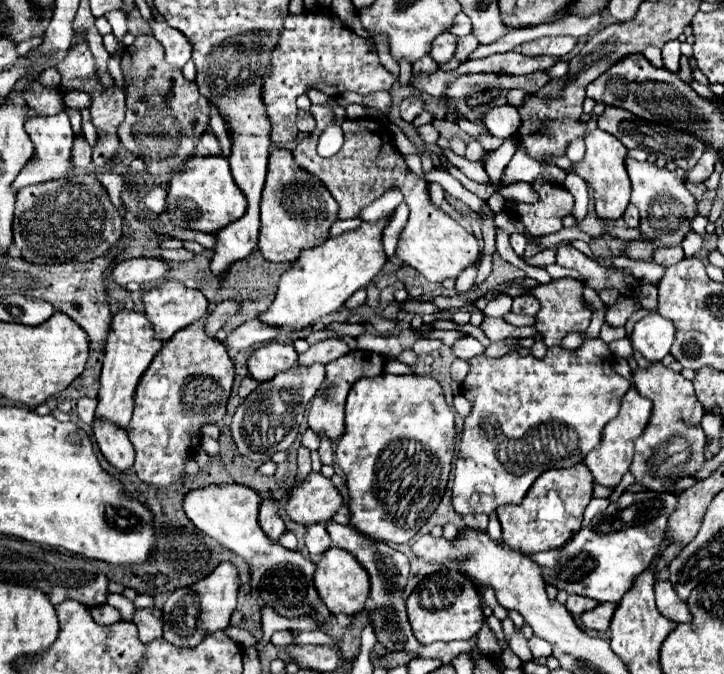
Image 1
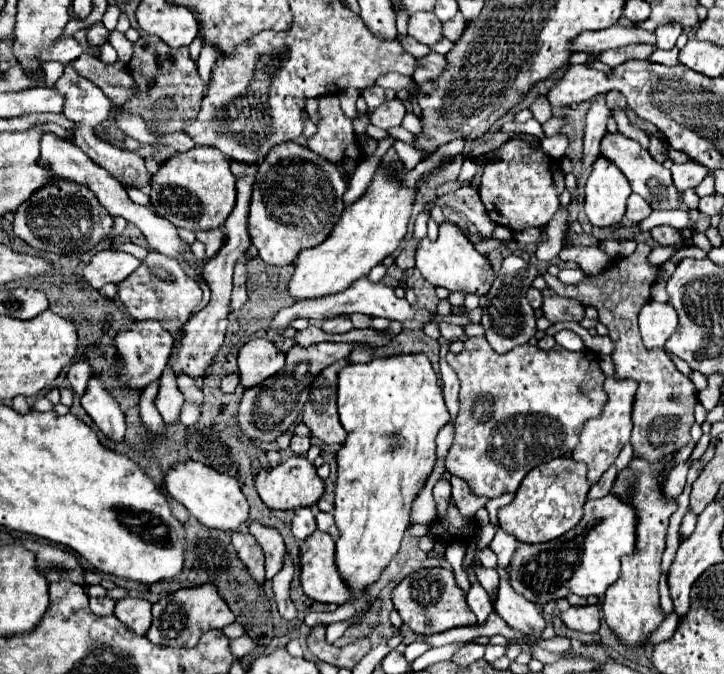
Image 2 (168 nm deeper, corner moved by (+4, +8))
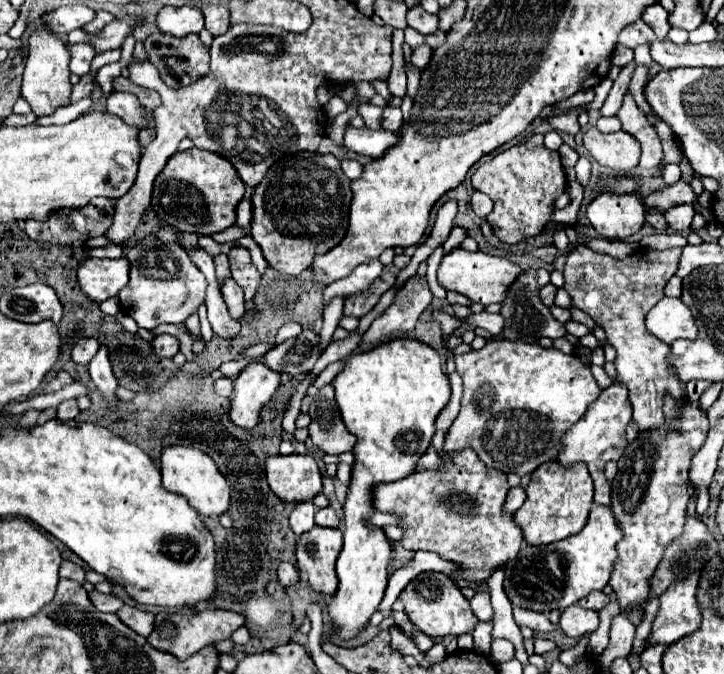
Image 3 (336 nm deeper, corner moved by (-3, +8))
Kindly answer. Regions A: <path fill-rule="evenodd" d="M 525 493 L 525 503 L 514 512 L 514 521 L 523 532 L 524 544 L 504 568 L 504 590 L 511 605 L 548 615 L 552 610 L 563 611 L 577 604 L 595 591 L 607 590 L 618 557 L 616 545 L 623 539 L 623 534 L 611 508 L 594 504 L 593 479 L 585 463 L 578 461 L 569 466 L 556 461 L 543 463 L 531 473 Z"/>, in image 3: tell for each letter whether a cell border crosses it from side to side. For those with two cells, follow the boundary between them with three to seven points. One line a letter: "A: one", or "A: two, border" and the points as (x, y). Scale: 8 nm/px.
A: two, border (593, 502), (586, 522), (576, 533), (543, 545), (524, 544)

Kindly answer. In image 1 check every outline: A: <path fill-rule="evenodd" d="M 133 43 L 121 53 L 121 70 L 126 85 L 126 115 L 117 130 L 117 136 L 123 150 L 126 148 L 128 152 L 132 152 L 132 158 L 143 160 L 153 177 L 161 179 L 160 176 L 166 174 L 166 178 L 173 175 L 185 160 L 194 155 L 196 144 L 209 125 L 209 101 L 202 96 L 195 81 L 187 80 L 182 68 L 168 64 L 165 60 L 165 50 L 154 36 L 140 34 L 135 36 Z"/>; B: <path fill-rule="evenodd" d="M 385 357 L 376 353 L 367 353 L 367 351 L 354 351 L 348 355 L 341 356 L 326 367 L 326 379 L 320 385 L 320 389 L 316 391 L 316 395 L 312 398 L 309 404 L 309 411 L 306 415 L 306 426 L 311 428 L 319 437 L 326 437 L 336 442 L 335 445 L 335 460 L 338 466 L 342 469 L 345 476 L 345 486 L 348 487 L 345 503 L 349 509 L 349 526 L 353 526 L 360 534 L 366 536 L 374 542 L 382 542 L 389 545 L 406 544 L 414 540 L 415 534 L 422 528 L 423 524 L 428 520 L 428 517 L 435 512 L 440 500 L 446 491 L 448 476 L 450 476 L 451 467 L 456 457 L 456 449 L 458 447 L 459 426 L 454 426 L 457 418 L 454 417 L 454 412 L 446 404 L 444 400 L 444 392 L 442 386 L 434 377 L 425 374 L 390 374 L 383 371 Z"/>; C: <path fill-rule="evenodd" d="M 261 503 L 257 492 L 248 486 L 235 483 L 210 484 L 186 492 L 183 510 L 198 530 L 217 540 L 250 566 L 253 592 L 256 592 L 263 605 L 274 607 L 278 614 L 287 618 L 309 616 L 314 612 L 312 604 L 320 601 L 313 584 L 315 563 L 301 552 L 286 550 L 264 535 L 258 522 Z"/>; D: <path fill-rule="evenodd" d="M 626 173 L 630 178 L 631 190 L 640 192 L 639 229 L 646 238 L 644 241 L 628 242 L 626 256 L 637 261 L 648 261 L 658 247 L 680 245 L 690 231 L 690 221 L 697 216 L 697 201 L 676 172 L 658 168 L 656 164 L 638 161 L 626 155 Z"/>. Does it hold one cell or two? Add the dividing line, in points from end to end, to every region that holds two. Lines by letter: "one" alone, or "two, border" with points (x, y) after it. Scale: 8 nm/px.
A: one
B: two, border (382, 370), (375, 376), (360, 377), (347, 391), (344, 402), (344, 430), (336, 442)
C: one
D: one

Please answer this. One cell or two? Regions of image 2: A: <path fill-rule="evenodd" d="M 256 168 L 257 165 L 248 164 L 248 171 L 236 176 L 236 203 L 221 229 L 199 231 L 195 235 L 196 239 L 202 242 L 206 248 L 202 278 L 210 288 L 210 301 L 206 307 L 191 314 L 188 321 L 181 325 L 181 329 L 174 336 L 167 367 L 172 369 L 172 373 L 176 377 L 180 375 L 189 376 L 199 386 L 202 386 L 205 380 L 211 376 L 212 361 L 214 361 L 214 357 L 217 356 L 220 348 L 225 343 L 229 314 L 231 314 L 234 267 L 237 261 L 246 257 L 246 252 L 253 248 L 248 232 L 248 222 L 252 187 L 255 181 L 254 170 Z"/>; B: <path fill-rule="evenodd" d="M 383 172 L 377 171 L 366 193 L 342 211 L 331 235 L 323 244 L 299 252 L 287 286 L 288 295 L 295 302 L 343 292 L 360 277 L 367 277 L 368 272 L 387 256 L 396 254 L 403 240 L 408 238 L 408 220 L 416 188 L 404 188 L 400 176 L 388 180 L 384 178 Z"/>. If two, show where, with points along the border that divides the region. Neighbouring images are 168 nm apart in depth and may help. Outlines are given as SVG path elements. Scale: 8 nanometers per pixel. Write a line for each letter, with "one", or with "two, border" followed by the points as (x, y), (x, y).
A: two, border (219, 230), (223, 233), (221, 245), (214, 254), (206, 258)
B: one

